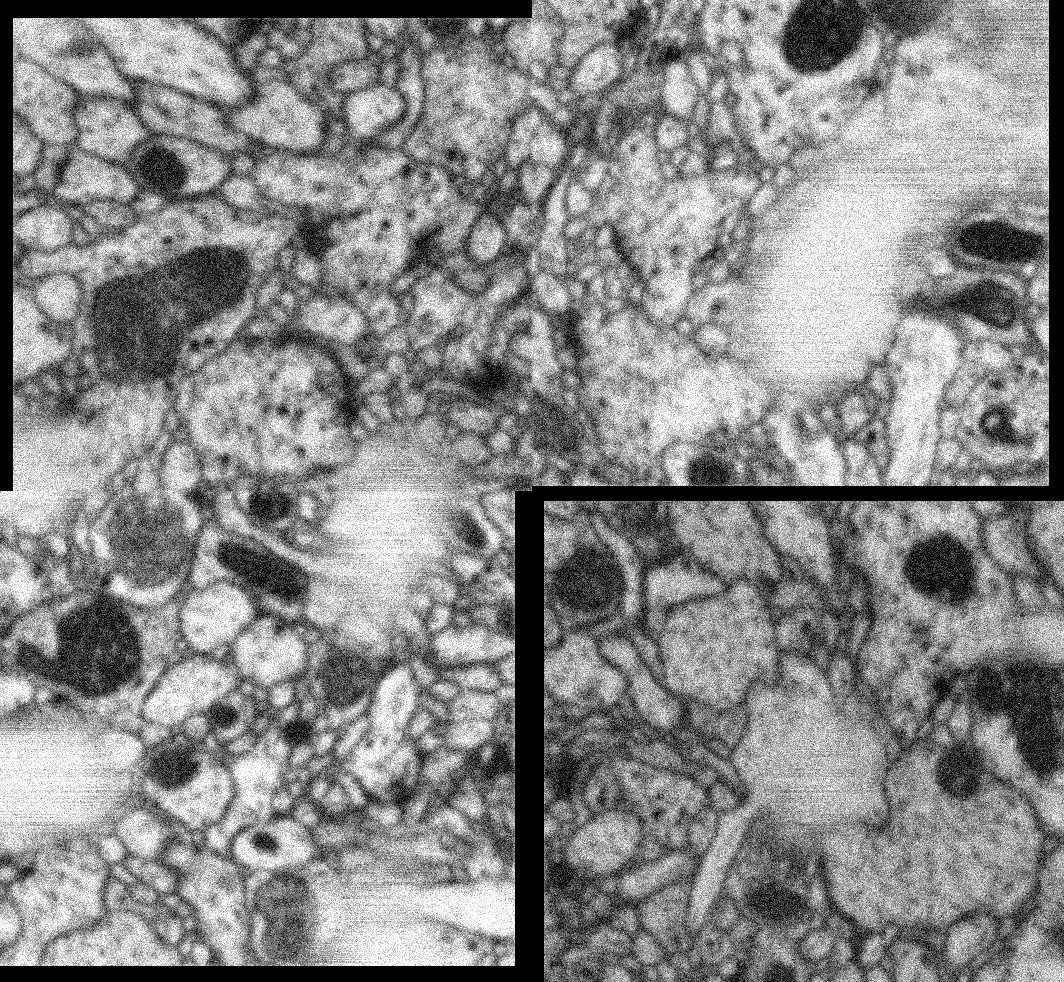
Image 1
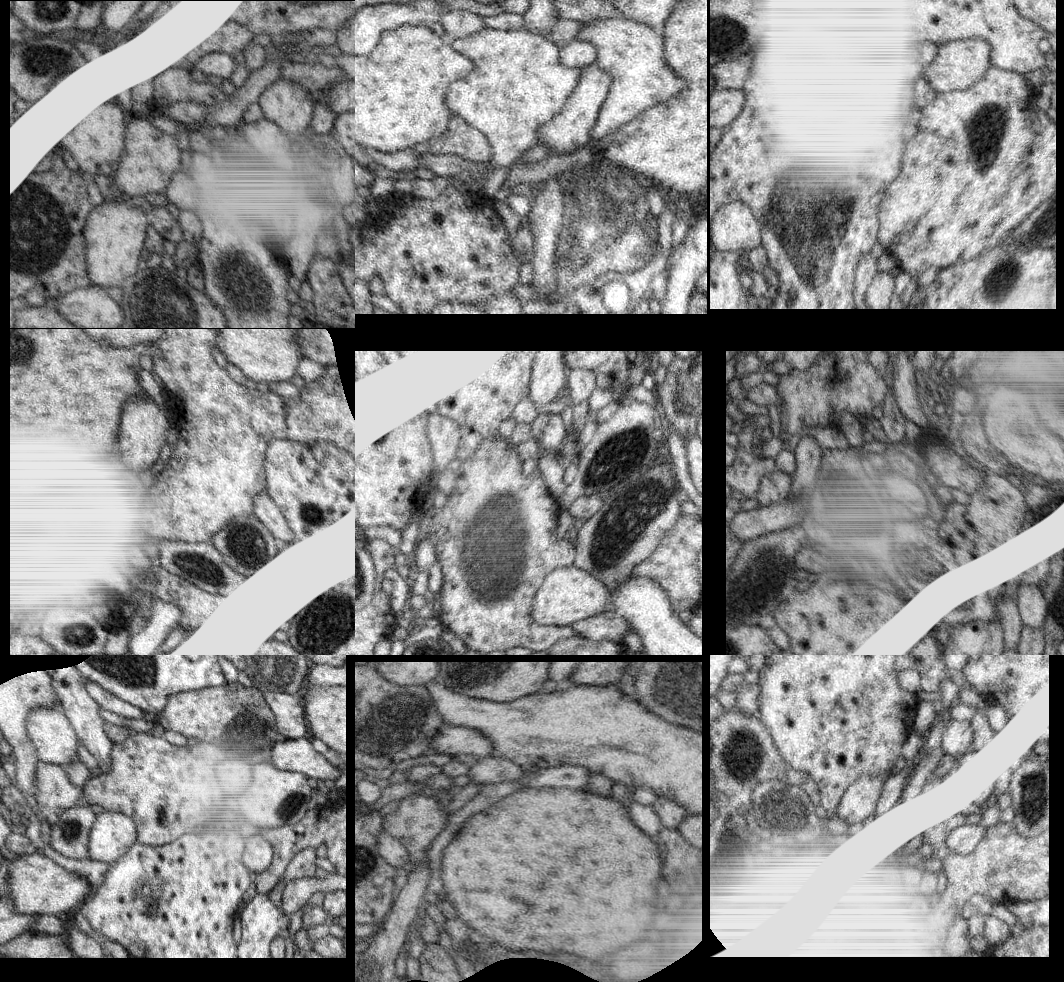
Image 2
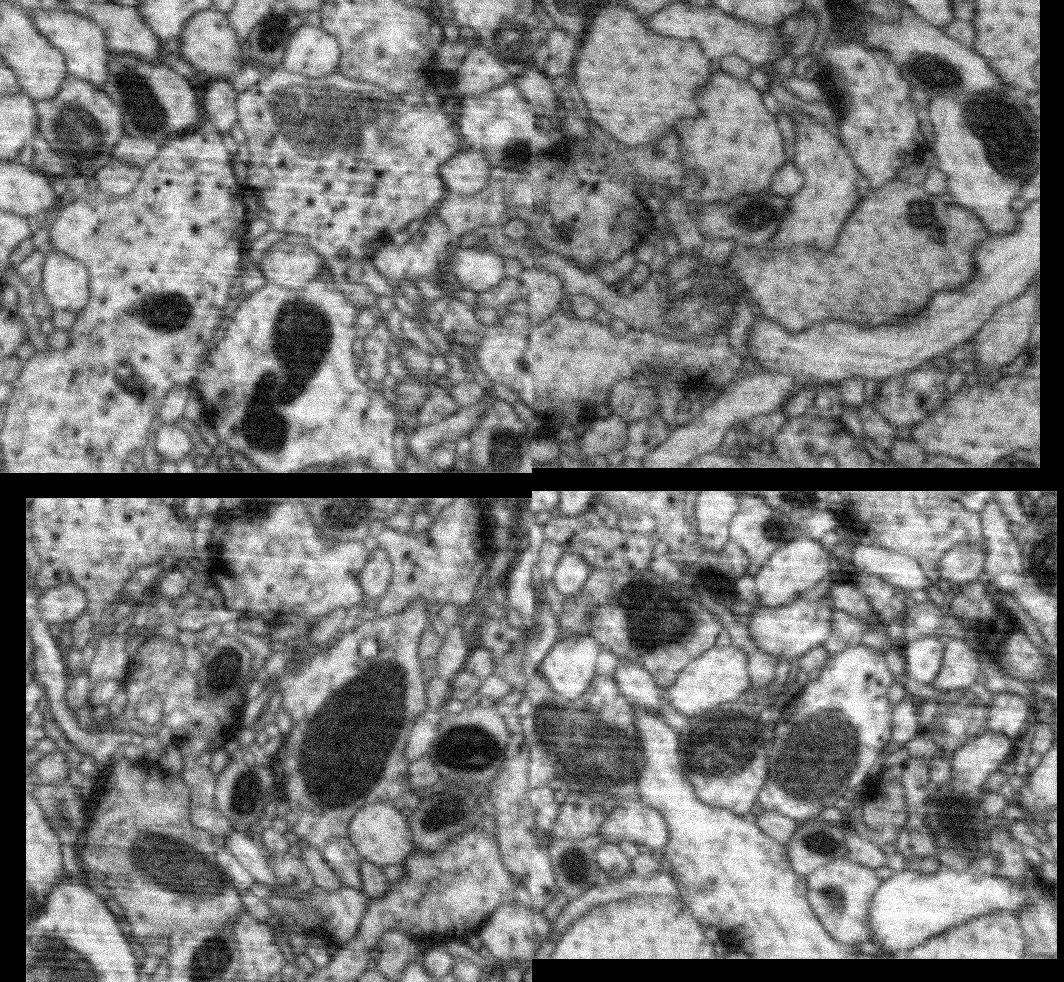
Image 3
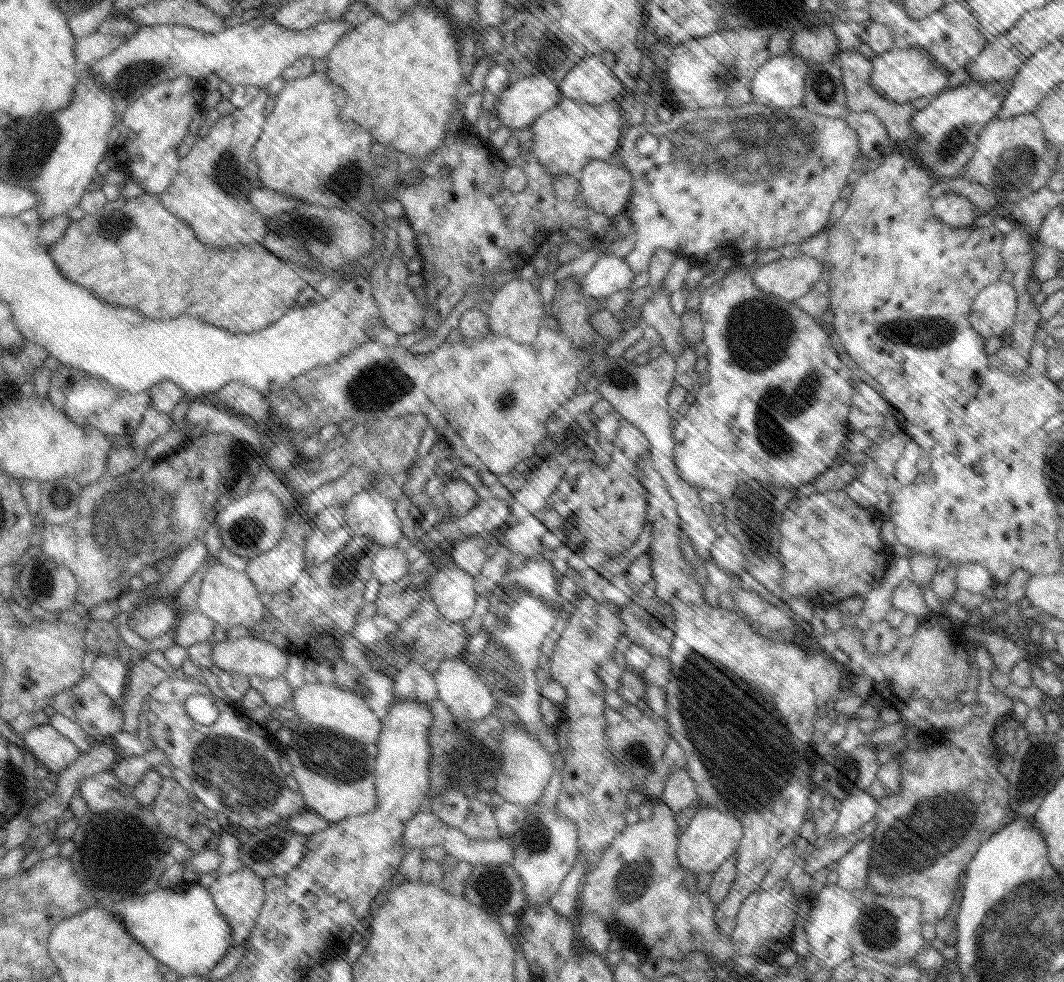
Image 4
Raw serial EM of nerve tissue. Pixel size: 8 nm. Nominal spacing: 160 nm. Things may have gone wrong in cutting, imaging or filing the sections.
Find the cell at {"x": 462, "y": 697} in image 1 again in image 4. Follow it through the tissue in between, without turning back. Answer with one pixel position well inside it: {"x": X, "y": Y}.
{"x": 55, "y": 750}

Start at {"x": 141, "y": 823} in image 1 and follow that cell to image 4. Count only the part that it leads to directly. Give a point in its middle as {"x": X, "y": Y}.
{"x": 428, "y": 830}

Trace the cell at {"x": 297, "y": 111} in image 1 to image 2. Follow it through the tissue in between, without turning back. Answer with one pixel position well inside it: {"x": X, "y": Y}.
{"x": 39, "y": 885}

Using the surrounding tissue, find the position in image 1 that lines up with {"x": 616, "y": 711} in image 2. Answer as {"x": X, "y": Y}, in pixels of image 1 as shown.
{"x": 227, "y": 888}

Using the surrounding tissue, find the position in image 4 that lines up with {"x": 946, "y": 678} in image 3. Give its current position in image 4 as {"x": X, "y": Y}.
{"x": 98, "y": 707}

